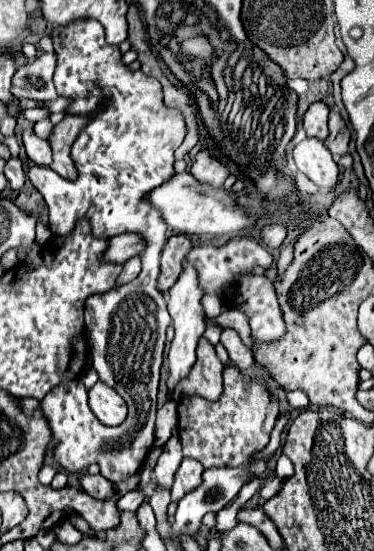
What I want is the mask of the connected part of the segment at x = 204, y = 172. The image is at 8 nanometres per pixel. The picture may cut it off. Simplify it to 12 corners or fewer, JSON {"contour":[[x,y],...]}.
{"contour":[[210,150],[196,154],[190,172],[222,186],[230,170]]}

